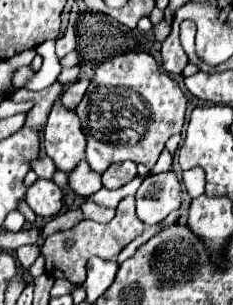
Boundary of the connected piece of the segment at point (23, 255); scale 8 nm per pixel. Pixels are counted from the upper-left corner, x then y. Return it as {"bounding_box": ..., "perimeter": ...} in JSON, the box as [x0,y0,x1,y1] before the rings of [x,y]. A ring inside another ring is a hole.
{"bounding_box":[16,244,40,268],"perimeter":[[[30,244],[30,246],[20,246],[20,248],[16,250],[16,256],[18,256],[18,262],[22,264],[22,268],[30,268],[32,262],[36,260],[38,252],[40,252],[38,246],[32,246],[32,244]]]}

